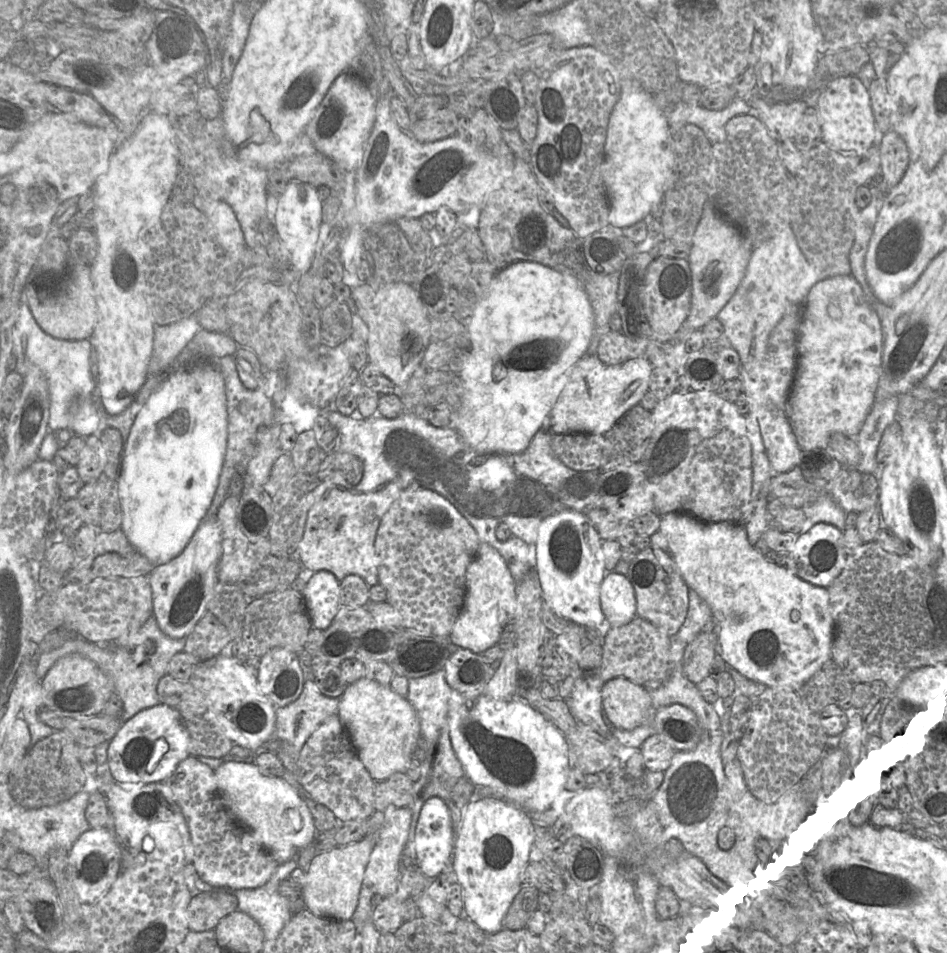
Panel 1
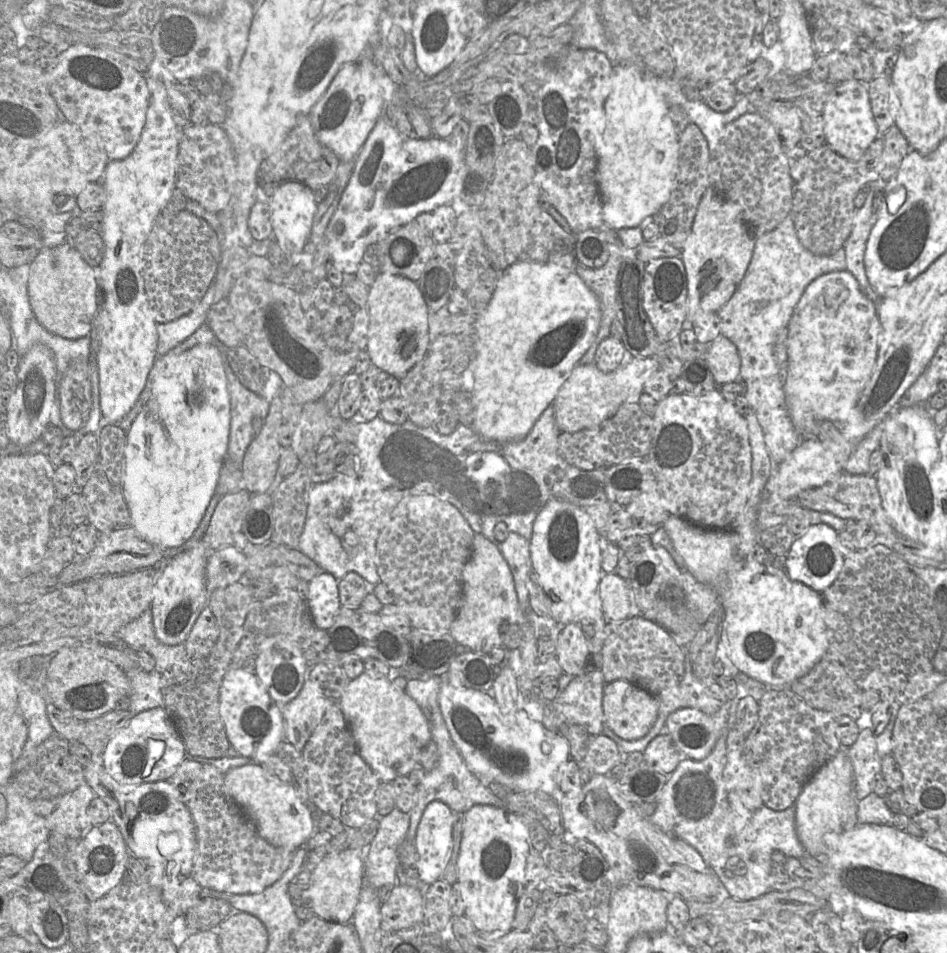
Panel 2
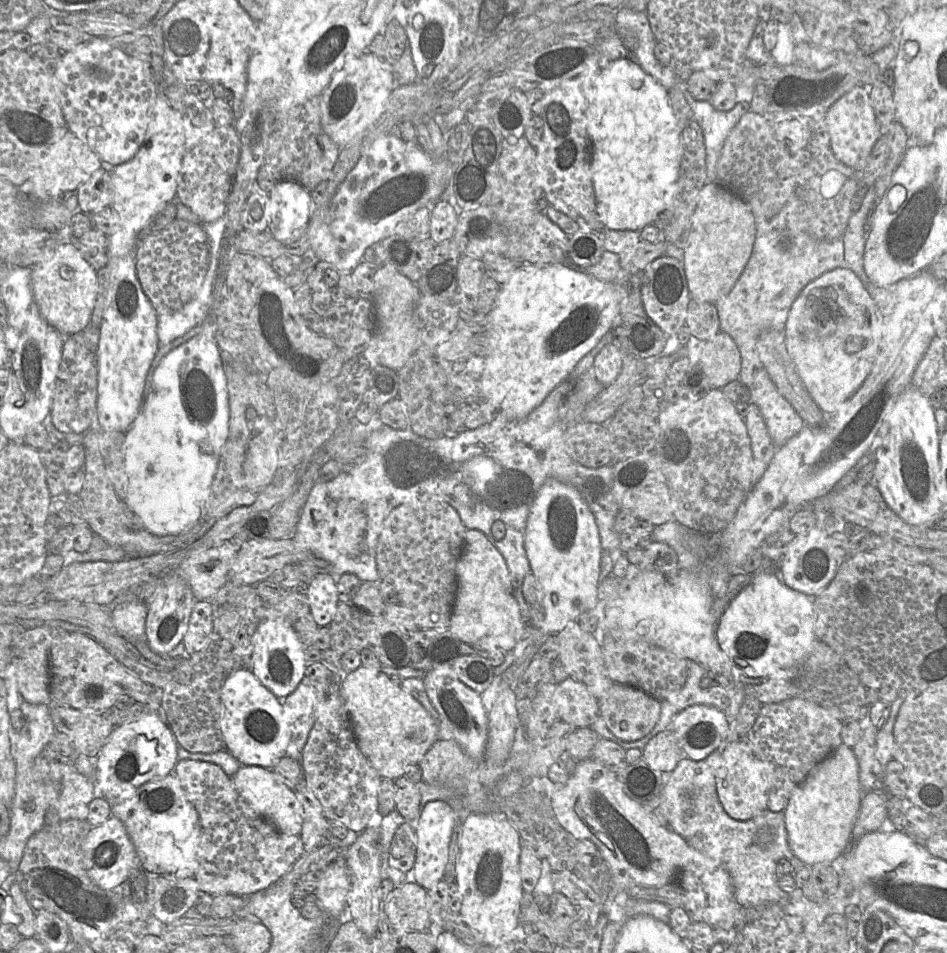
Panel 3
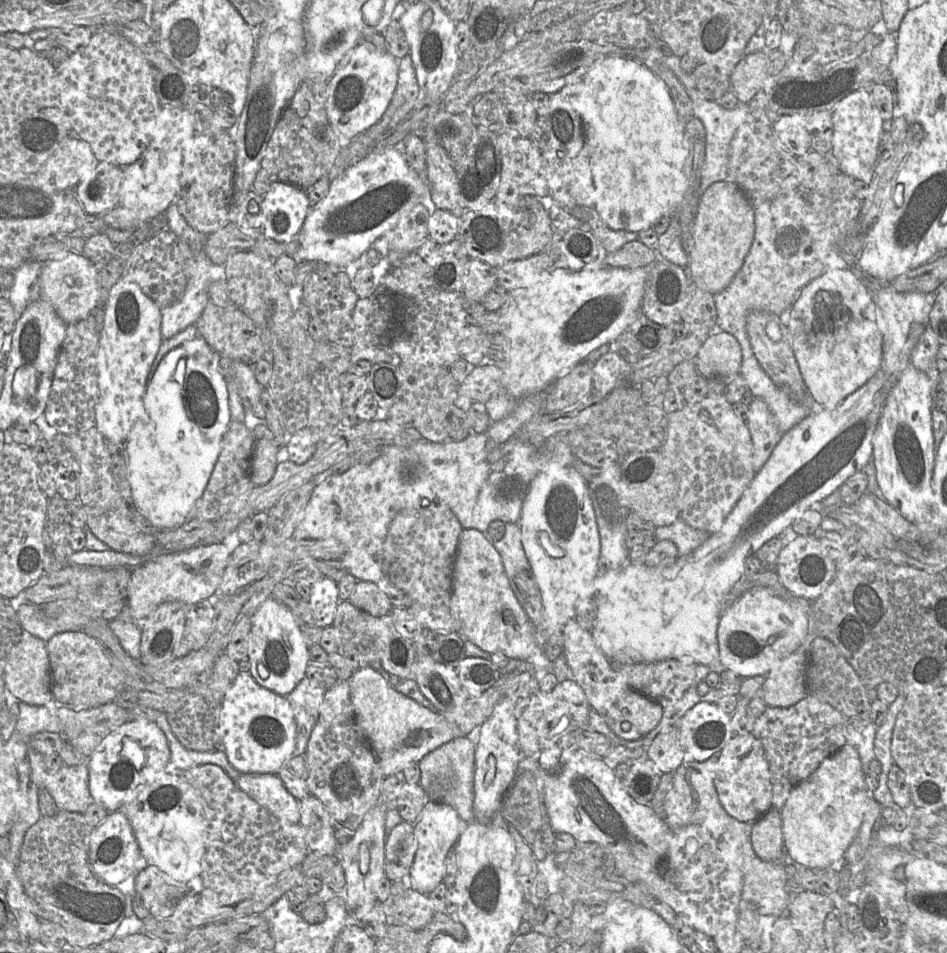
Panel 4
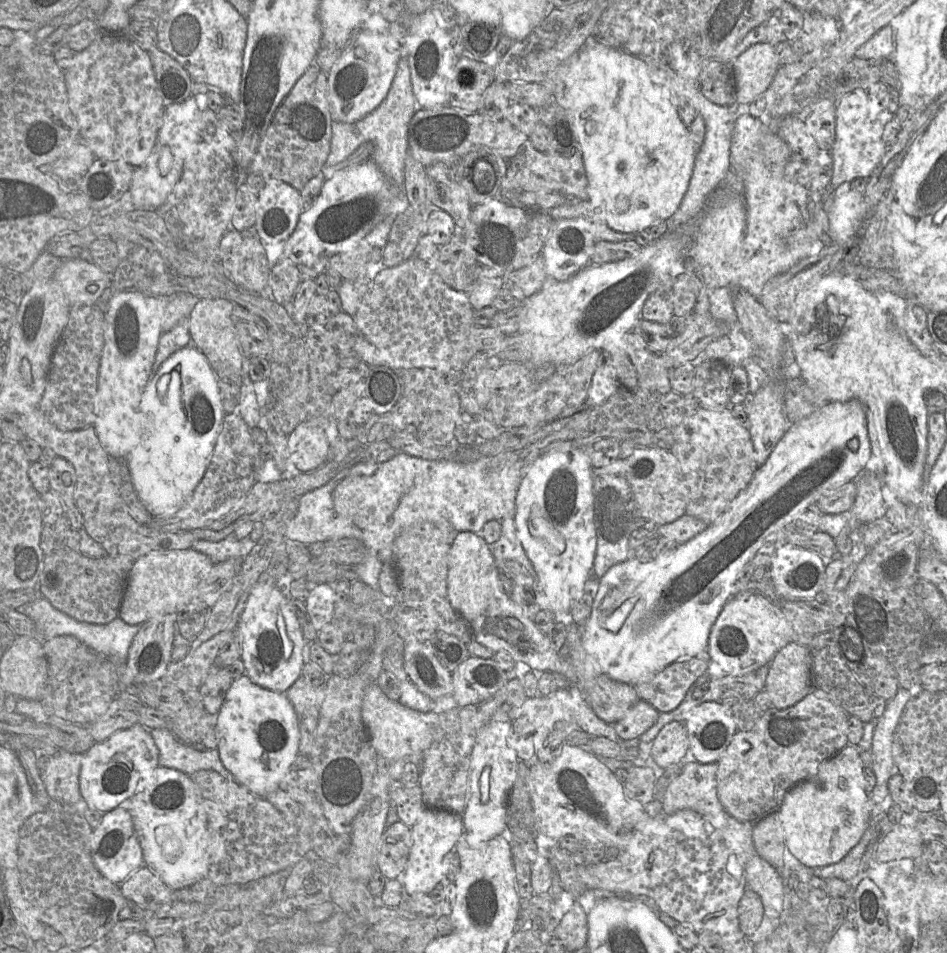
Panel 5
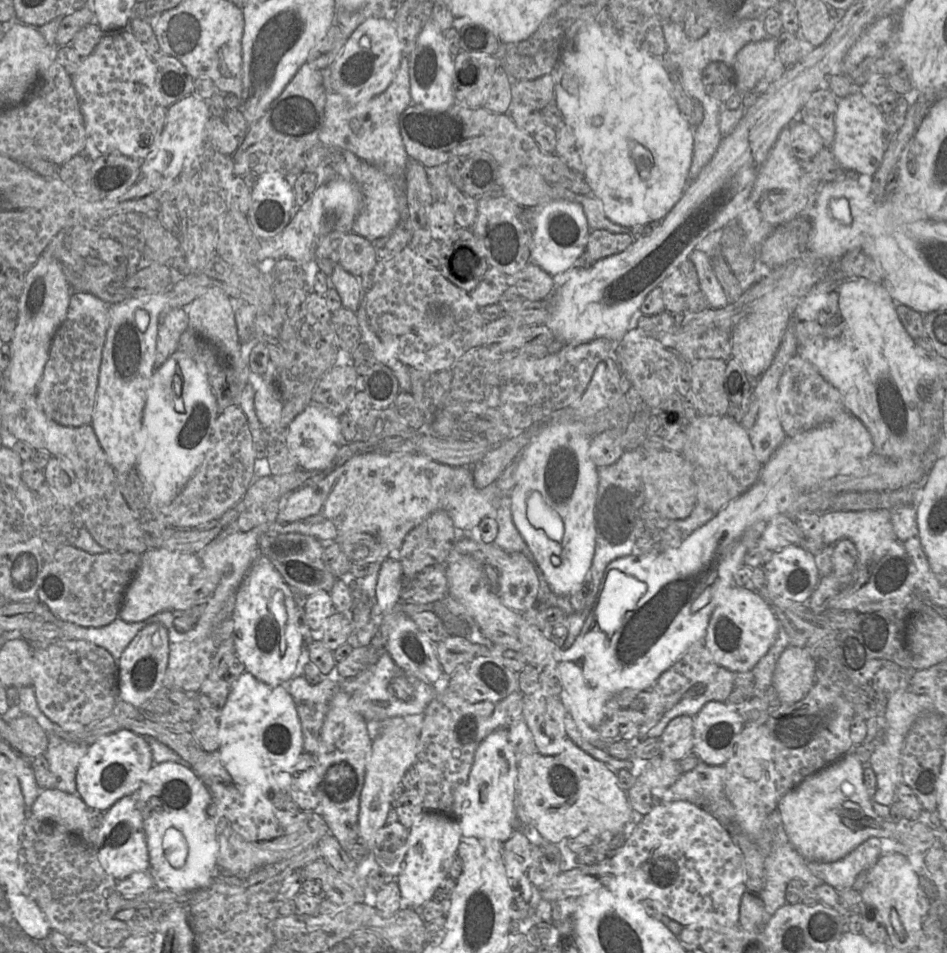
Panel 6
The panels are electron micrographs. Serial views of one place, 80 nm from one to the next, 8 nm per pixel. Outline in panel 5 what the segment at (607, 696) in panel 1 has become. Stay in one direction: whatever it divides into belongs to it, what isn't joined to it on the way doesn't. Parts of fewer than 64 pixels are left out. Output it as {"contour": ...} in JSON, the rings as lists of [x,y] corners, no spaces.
{"contour":[[[640,699],[613,727],[620,740],[639,740],[639,737],[656,723],[658,717],[659,712],[651,704]]]}

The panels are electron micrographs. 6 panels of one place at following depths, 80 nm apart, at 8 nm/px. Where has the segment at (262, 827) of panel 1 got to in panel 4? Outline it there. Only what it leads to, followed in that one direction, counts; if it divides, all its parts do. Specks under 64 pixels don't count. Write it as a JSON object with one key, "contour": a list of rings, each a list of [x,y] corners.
{"contour":[[[241,774],[237,786],[276,818],[289,823],[300,822],[300,806],[276,774]]]}

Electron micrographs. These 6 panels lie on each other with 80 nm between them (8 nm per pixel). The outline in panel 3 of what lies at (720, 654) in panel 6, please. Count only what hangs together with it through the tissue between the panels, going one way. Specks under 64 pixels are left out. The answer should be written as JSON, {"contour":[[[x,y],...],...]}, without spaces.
{"contour":[[[781,572],[751,574],[749,584],[732,599],[716,625],[719,647],[730,661],[731,668],[753,679],[789,679],[791,669],[800,667],[813,645],[815,635],[815,611],[813,598],[789,588],[781,580]]]}

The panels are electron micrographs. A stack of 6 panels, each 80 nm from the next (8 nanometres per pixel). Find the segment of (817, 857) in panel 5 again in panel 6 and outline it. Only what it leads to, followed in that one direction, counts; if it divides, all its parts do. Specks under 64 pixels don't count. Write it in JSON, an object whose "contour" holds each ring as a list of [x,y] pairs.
{"contour":[[[850,752],[828,765],[823,770],[804,779],[778,802],[778,812],[787,837],[792,846],[807,860],[817,862],[834,862],[846,856],[855,847],[871,837],[881,840],[881,855],[887,853],[900,853],[904,856],[915,852],[909,852],[900,841],[900,833],[897,826],[889,819],[880,818],[873,810],[872,797],[867,793],[863,779],[864,765],[853,752]]]}

